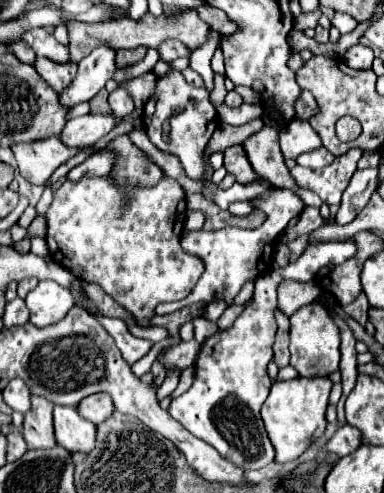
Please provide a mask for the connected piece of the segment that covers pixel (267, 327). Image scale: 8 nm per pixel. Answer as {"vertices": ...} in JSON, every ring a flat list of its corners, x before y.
{"vertices":[[331,240,309,246,295,262,285,268,275,268,265,272,255,282,253,304,247,306,235,324,227,330,219,330,201,344,199,358,195,362,195,382,193,386,171,400,169,414,179,420,193,436,207,440,221,456,227,456,233,464,243,470,257,470,273,462,275,452,267,438,261,420,261,404,265,402,273,380,267,374,267,364,273,360,275,342,275,308,277,308,277,286,281,280,313,280,313,276,329,264,343,264,355,254,353,240]]}

